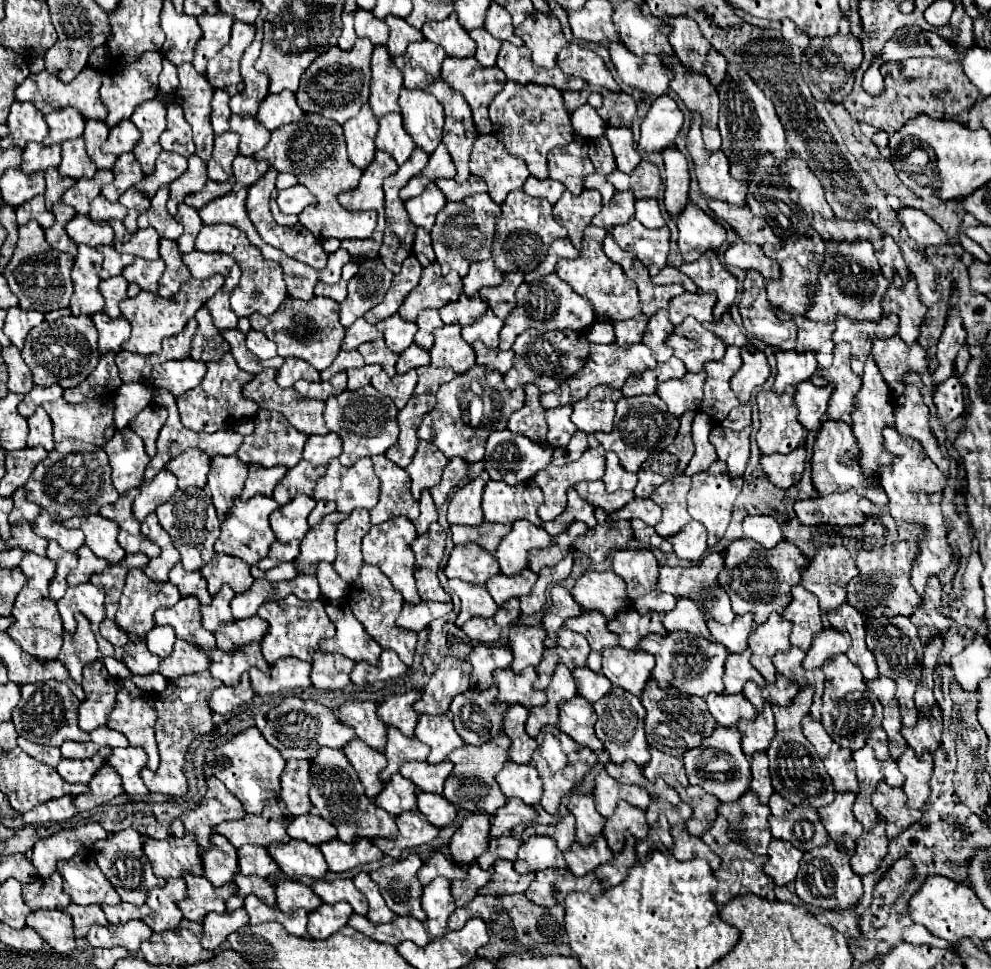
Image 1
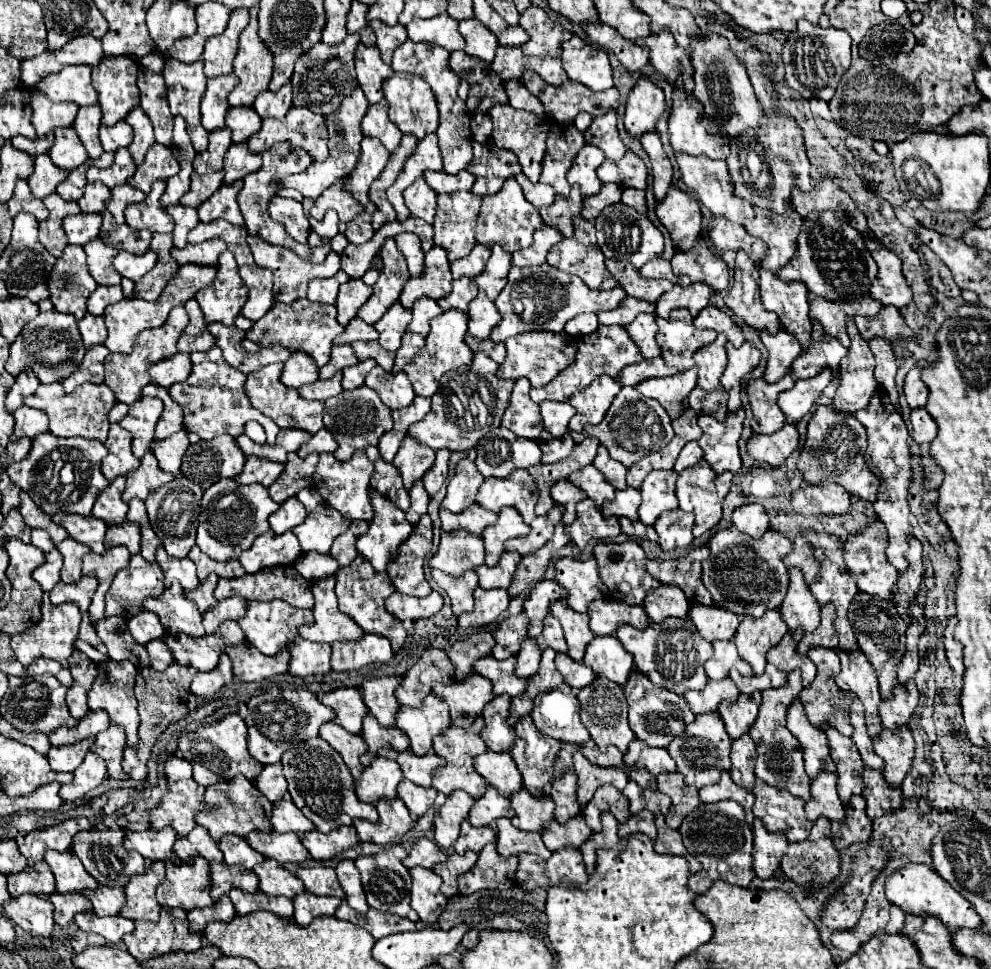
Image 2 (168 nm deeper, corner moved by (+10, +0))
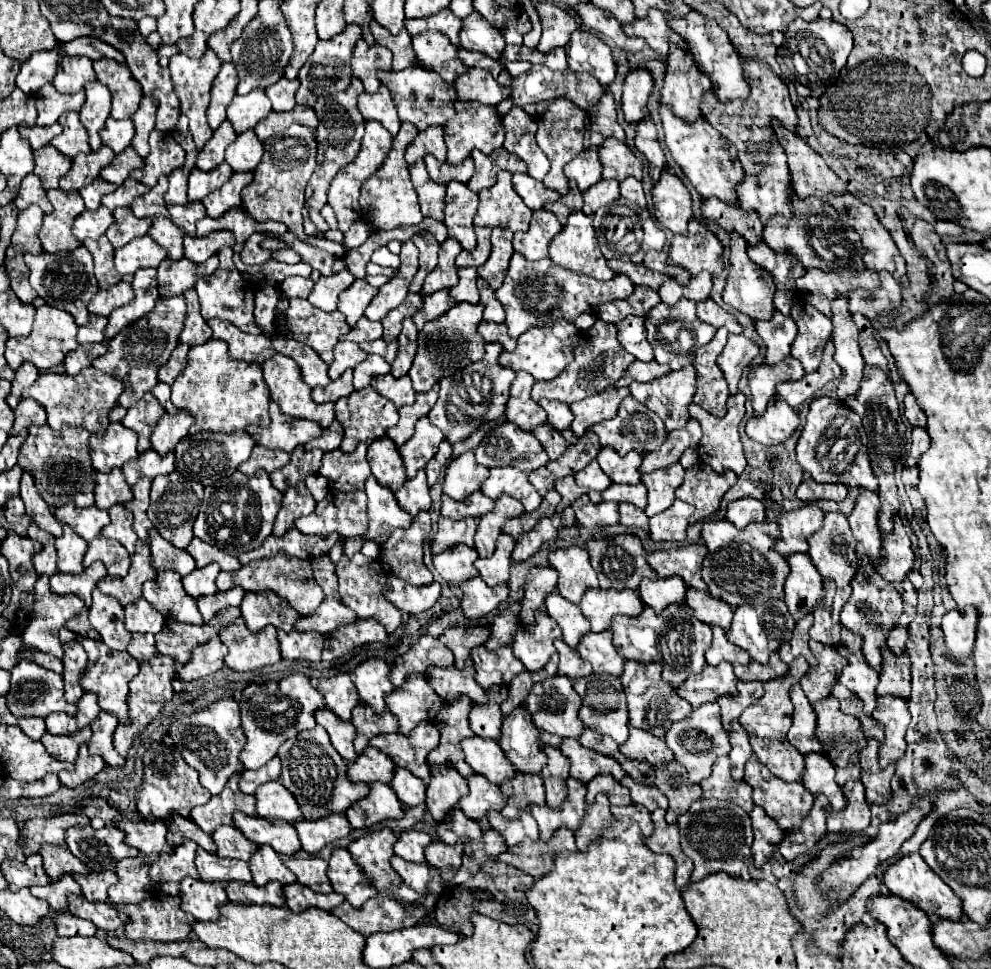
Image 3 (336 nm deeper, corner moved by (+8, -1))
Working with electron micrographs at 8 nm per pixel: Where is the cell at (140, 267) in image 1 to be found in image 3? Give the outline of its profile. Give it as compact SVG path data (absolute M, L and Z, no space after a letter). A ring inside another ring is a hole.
M144 236L118 248L114 264L120 274L134 274L138 268L156 268L164 258L166 250L162 250L150 236Z

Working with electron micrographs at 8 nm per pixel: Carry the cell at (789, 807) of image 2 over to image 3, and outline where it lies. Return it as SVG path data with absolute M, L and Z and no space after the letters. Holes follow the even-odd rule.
M754 756L746 764L744 782L754 788L754 804L762 806L766 810L766 814L772 820L776 820L782 830L792 830L794 826L798 826L798 822L802 822L802 818L806 818L806 814L810 812L810 806L814 804L814 796L804 788L804 784L800 780L792 782L792 784L784 782L782 778L770 774L770 770L766 766L762 766Z

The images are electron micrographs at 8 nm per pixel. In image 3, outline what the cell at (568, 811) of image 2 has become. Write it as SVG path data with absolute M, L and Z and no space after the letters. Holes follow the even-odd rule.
M546 746L546 756L548 756L548 764L542 770L542 778L544 778L544 786L546 786L546 804L550 808L558 808L558 804L562 804L566 800L566 778L568 778L568 758L556 750L556 748L548 748Z

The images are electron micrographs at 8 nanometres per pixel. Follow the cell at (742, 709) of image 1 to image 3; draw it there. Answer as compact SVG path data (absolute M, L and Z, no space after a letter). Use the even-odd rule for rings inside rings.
M722 662L722 666L706 666L700 676L690 676L682 686L678 686L678 696L698 708L706 702L716 702L726 694L734 694L736 684L738 680L732 666Z

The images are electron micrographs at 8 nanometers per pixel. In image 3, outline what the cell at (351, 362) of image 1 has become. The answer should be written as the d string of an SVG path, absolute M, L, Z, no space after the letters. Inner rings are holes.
M338 342L336 348L334 348L334 362L330 364L330 370L328 370L328 376L332 380L340 378L340 374L348 368L354 368L356 364L360 364L362 360L366 360L366 352L360 350L358 344L354 342Z

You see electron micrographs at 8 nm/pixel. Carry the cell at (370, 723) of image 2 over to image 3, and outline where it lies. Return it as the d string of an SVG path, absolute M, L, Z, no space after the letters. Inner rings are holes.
M358 704L352 710L350 722L358 730L356 740L354 740L356 754L362 754L362 750L366 750L366 746L370 744L370 738L374 738L378 734L396 734L398 732L398 722L396 722L394 714L390 714L388 710L384 710L382 714L376 714L366 704Z

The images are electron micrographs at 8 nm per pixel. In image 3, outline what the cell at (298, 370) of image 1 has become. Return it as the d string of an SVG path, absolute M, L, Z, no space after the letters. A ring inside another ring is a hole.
M274 336L272 344L274 344L276 352L290 356L300 366L302 380L308 386L312 386L312 388L314 386L326 386L330 382L328 364L324 360L320 360L320 356L310 346L296 342L292 338L284 338L284 336Z

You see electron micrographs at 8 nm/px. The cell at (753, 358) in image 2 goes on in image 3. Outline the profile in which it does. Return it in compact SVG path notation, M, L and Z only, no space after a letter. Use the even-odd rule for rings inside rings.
M728 336L728 342L722 350L722 354L718 356L718 366L724 372L724 378L730 386L730 394L734 396L738 392L738 380L744 372L746 366L750 366L750 362L758 356L758 346L748 340L746 336Z

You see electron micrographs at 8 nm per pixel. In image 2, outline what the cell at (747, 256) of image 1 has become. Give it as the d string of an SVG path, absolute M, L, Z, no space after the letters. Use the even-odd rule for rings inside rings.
M712 217L708 221L708 235L718 249L744 249L752 261L762 261L766 253L764 241L752 237L742 225L724 217Z

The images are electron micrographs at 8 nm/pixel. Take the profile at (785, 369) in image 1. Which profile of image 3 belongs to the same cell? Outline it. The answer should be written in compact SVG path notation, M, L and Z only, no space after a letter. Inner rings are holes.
M774 312L772 320L758 320L754 322L760 338L766 344L766 364L774 366L782 358L790 356L790 346L796 338L796 322L790 316L782 316Z

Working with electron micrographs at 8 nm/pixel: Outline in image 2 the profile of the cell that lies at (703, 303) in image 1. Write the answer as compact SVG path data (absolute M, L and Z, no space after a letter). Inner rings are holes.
M692 283L690 287L680 287L674 285L668 293L656 301L656 315L658 317L668 317L668 313L676 307L686 307L694 317L700 313L710 303L710 287L704 283Z

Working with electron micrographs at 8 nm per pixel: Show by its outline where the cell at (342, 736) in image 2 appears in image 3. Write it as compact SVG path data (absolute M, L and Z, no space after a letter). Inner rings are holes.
M328 708L316 712L316 722L326 728L328 736L330 736L330 742L334 744L334 748L338 750L338 754L340 754L348 764L356 762L356 756L358 756L358 754L354 752L354 744L352 744L352 742L354 742L354 734L356 734L354 726L352 726L350 722L342 722L342 720L340 720L332 710L328 710Z

